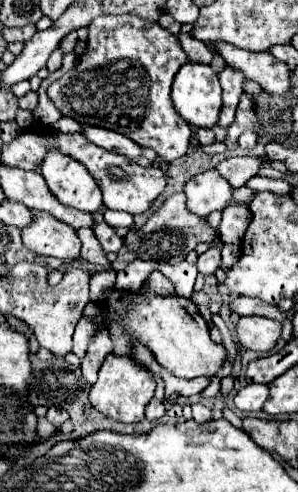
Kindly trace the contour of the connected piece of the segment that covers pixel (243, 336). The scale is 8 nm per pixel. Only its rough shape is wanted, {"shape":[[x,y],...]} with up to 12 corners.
{"shape":[[240,318],[242,348],[268,352],[282,336],[282,322]]}

